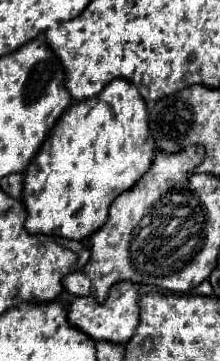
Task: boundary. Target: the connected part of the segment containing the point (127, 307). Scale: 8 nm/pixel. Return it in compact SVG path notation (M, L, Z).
M117 282L111 290L109 296L103 304L99 304L95 298L71 298L69 300L69 322L75 328L81 328L87 336L93 340L107 340L115 344L127 344L129 338L133 336L137 324L139 324L139 294L137 286L133 282Z

